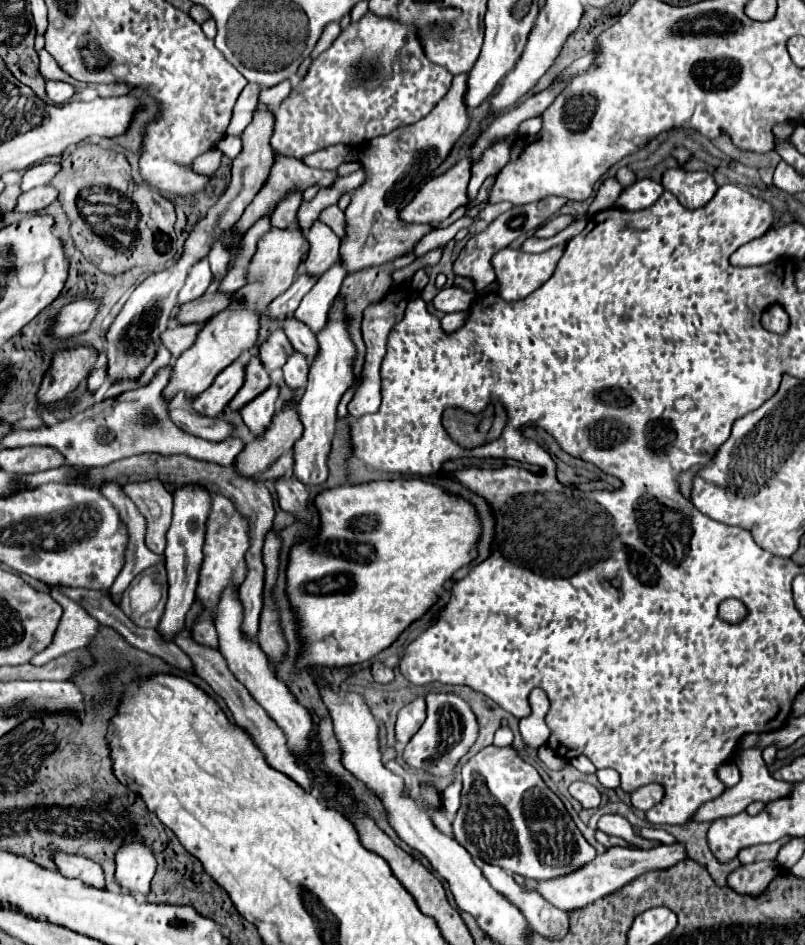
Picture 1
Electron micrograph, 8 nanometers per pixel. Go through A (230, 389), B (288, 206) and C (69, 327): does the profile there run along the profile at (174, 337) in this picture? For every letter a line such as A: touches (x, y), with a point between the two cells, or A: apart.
A: apart
B: apart
C: apart

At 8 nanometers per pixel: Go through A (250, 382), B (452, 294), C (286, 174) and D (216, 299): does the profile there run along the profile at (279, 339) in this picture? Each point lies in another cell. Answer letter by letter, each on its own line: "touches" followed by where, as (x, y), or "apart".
A: touches (262, 363)
B: apart
C: apart
D: apart

